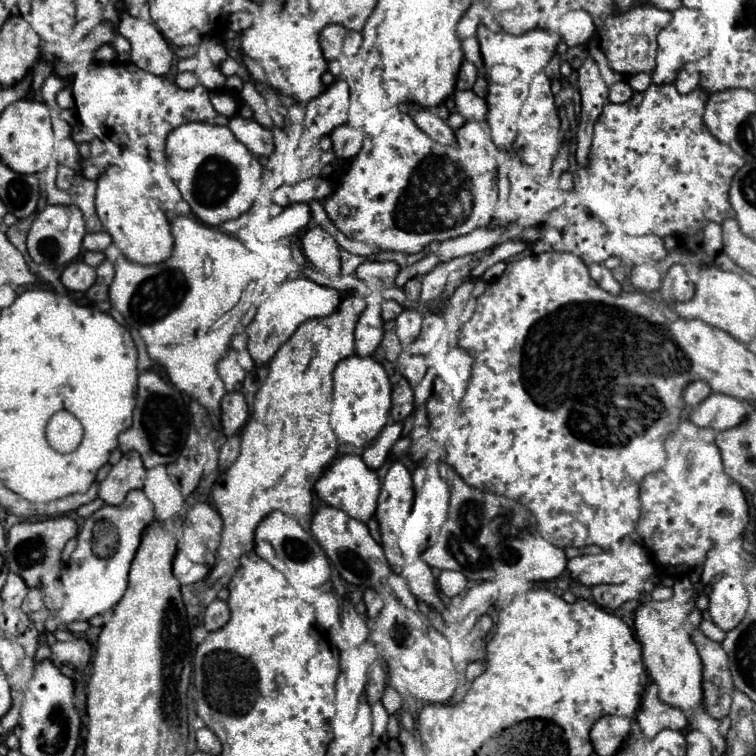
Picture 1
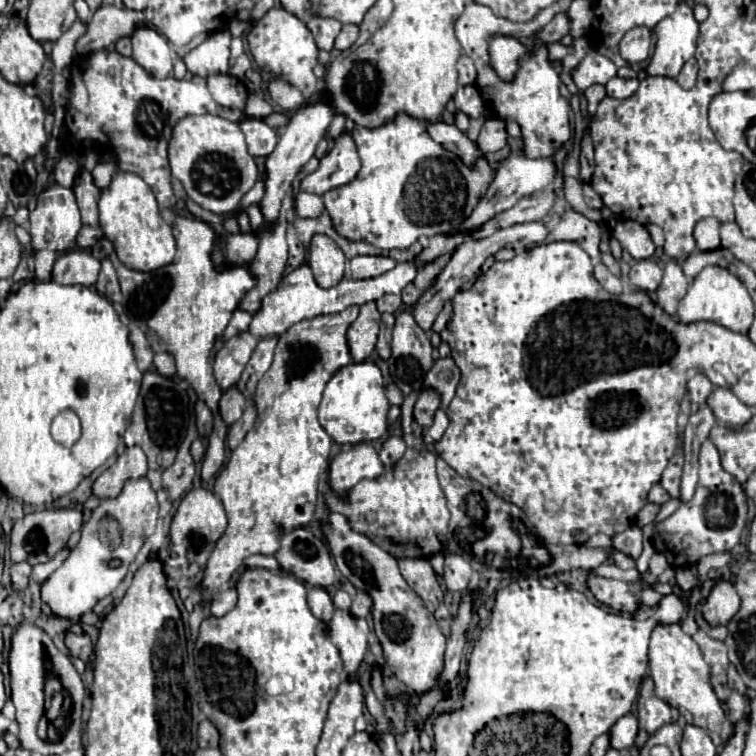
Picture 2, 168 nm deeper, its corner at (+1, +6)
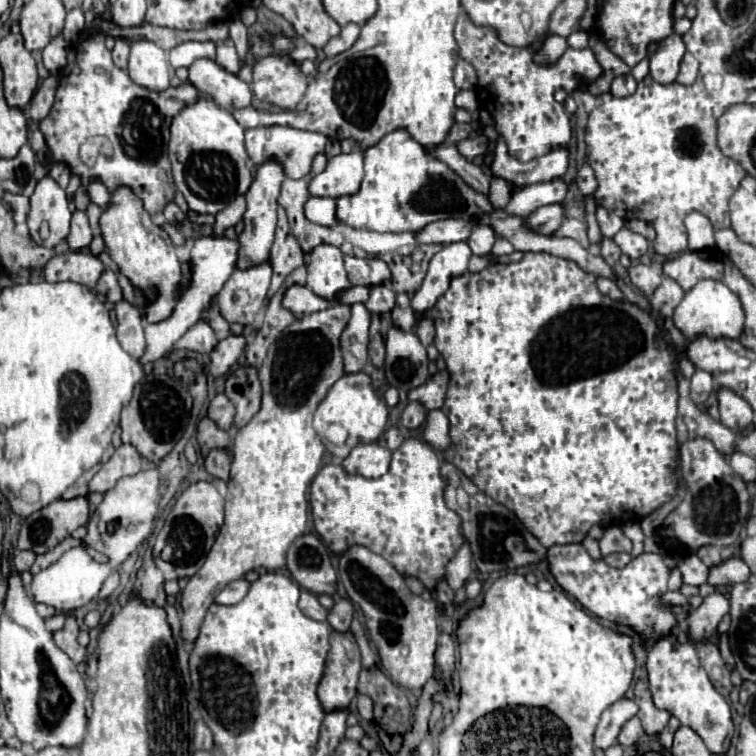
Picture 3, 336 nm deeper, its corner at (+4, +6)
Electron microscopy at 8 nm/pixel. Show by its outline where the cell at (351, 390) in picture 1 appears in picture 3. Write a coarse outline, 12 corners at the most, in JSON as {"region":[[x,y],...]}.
{"region":[[366,372],[344,374],[314,414],[314,430],[348,430],[338,458],[385,431],[388,408]]}

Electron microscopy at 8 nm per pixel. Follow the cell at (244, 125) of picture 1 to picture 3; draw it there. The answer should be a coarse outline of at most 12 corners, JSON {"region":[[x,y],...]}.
{"region":[[288,126],[246,130],[254,164],[280,158],[290,178],[310,174],[324,134]]}

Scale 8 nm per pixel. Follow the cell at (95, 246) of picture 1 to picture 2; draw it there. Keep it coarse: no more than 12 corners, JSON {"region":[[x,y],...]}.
{"region":[[81,226],[79,248],[91,248],[103,238],[99,228]]}

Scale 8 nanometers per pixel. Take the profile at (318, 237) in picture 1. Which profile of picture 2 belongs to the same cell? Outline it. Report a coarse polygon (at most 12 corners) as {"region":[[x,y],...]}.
{"region":[[329,236],[311,242],[315,282],[331,288],[345,278],[347,256]]}

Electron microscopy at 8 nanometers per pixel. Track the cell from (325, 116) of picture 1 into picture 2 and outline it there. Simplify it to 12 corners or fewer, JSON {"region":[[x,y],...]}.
{"region":[[307,104],[265,158],[265,226],[279,216],[297,172],[313,158],[335,116]]}

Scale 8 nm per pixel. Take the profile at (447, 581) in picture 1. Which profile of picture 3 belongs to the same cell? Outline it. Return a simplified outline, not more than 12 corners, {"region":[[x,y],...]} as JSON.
{"region":[[462,544],[446,564],[446,582],[452,590],[470,578],[472,554]]}

